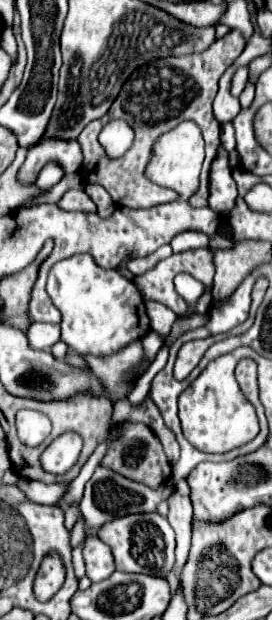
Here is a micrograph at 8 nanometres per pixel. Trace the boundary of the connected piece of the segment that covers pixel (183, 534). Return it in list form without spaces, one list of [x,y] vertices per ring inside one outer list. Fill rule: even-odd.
[[[186,477],[176,483],[176,491],[172,491],[172,495],[168,497],[168,507],[170,513],[166,515],[166,519],[176,533],[176,569],[182,569],[182,565],[188,559],[190,521],[192,521],[192,501]]]

